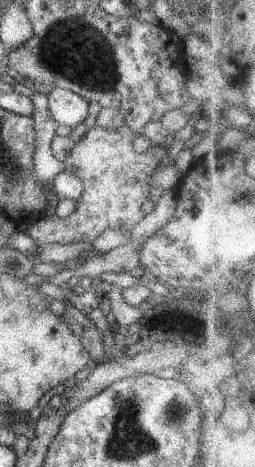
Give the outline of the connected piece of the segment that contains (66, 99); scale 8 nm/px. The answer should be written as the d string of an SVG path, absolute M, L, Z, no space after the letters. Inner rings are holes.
M54 88L47 94L52 117L63 126L74 129L89 115L89 102L67 89Z

